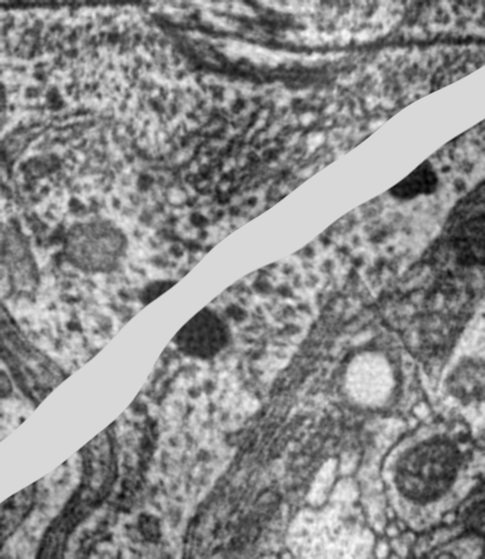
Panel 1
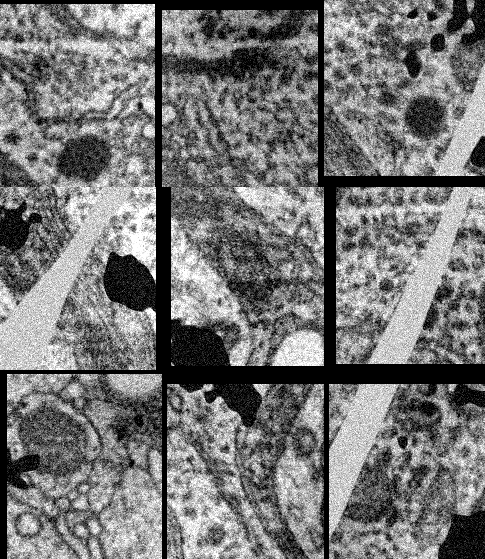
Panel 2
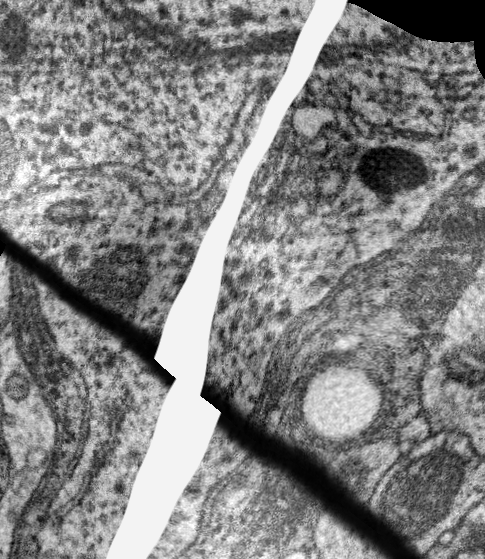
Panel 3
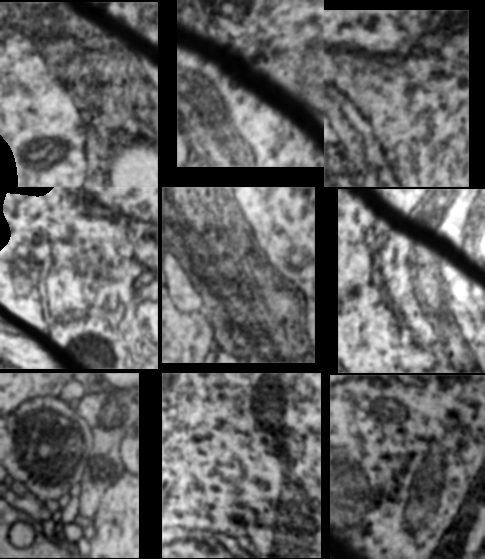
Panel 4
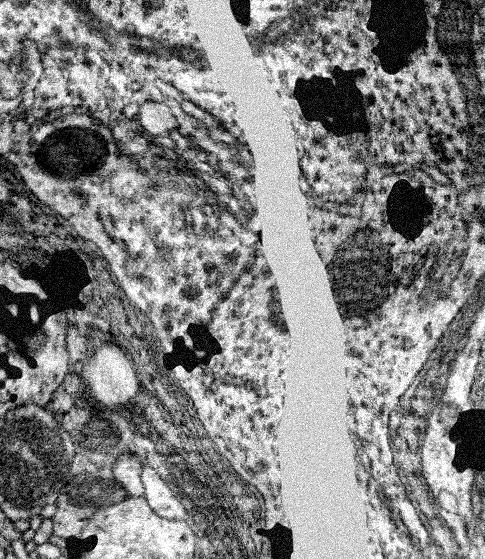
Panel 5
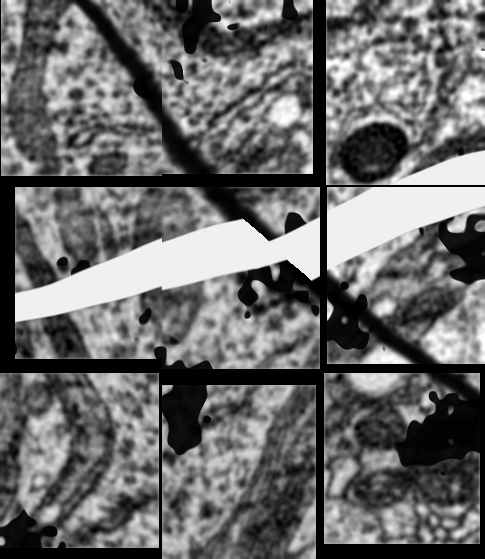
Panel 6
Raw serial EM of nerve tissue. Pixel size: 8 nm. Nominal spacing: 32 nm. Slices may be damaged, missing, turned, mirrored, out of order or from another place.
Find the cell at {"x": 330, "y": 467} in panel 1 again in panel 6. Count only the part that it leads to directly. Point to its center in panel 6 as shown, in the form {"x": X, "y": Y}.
{"x": 310, "y": 524}

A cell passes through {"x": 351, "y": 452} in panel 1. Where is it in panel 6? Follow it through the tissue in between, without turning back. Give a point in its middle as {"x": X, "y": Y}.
{"x": 344, "y": 469}

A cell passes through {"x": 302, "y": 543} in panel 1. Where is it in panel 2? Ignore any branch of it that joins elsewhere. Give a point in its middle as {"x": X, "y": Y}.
{"x": 141, "y": 530}

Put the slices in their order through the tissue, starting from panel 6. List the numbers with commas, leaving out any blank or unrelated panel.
6, 5, 4, 3, 2, 1

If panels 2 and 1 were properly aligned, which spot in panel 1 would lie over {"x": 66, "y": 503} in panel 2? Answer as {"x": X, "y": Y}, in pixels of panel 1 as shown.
{"x": 407, "y": 534}

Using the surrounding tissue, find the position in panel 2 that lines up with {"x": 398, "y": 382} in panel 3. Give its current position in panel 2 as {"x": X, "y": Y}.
{"x": 264, "y": 350}

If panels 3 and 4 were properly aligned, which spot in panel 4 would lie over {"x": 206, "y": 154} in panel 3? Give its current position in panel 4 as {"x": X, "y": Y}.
{"x": 405, "y": 172}

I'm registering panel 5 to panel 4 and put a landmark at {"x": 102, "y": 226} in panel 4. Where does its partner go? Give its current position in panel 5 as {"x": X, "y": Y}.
{"x": 94, "y": 42}

